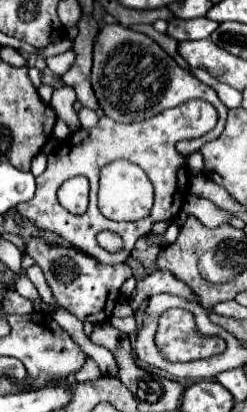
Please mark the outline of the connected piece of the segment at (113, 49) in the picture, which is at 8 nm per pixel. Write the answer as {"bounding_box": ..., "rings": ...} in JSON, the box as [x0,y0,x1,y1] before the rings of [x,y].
{"bounding_box":[92,24,228,156],"rings":[[[106,24],[96,36],[92,88],[104,114],[120,124],[136,122],[136,116],[154,116],[160,110],[180,106],[186,100],[200,98],[212,102],[212,106],[218,110],[218,124],[202,138],[178,142],[176,150],[183,156],[200,151],[205,143],[218,138],[224,130],[228,108],[220,102],[216,90],[196,80],[188,70],[180,68],[152,38],[120,24]]]}

